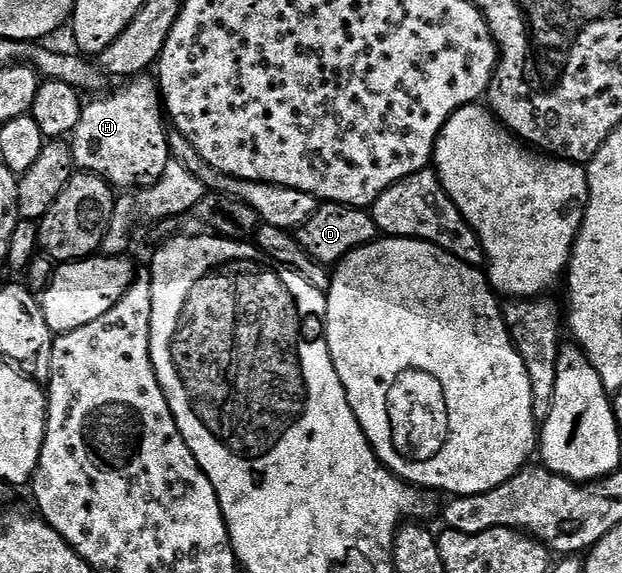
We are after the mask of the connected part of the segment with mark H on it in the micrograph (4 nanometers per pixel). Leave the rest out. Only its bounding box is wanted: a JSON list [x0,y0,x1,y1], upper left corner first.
[69,74,173,190]

